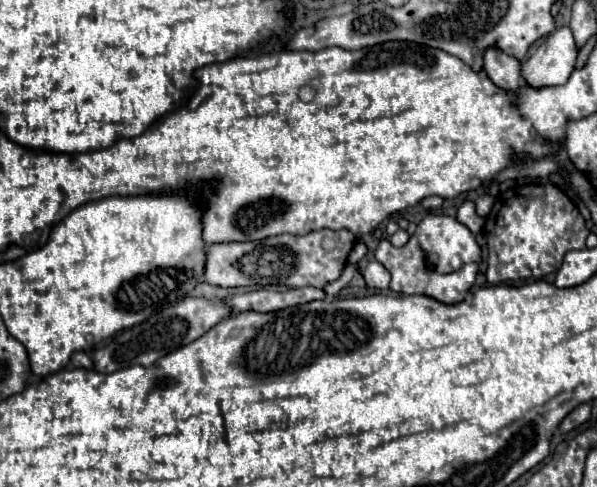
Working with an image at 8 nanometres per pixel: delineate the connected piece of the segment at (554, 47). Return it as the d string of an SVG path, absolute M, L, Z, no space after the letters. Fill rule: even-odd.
M560 28L552 32L546 42L522 64L520 76L530 88L562 86L574 72L576 54L570 28Z

